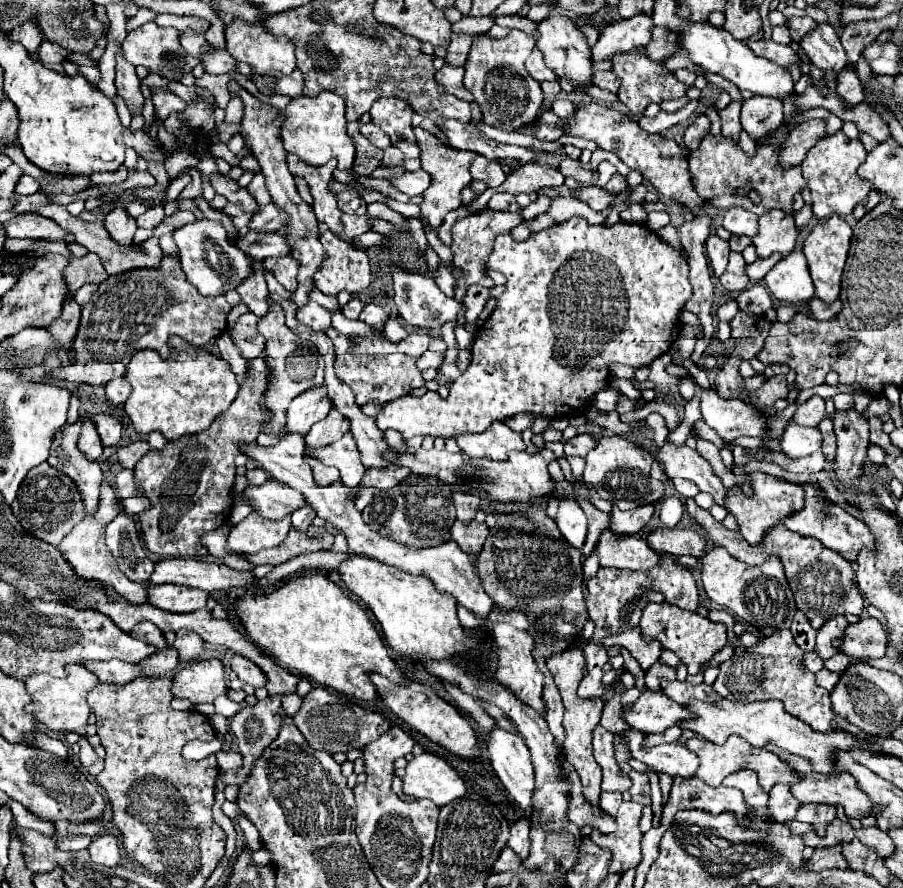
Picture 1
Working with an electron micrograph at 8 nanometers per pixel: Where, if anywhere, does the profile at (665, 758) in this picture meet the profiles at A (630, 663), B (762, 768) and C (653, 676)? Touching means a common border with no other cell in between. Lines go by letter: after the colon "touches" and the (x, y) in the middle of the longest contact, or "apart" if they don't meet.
A: apart
B: touches (697, 757)
C: apart

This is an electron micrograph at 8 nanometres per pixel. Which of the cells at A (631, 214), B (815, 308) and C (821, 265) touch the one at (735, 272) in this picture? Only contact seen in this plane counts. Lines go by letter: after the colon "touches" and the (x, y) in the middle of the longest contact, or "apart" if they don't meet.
A: apart
B: apart
C: apart

